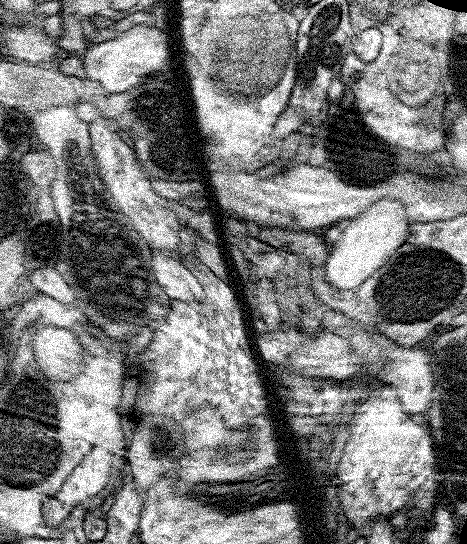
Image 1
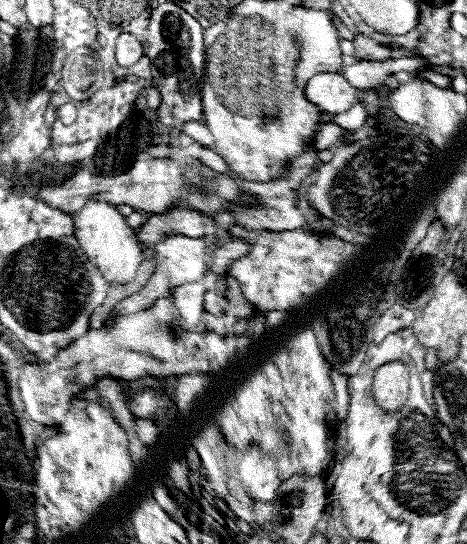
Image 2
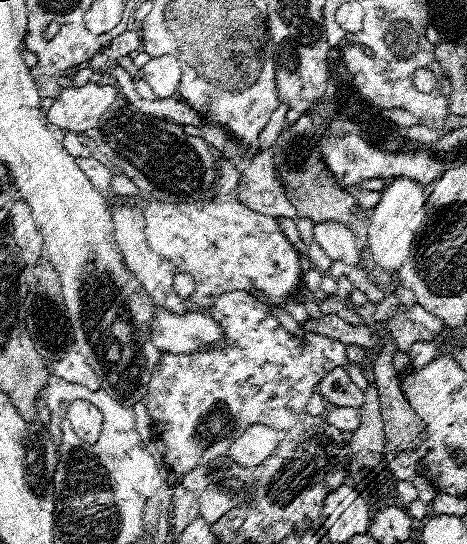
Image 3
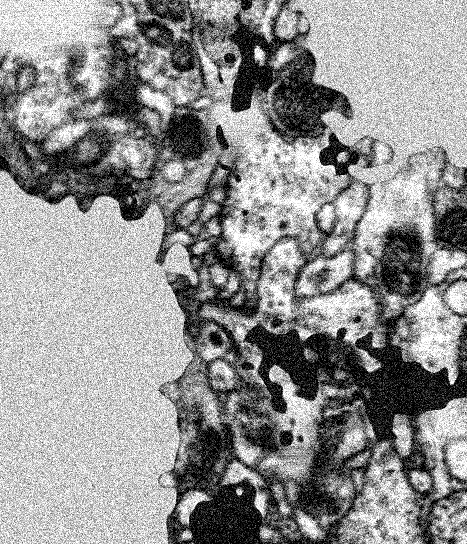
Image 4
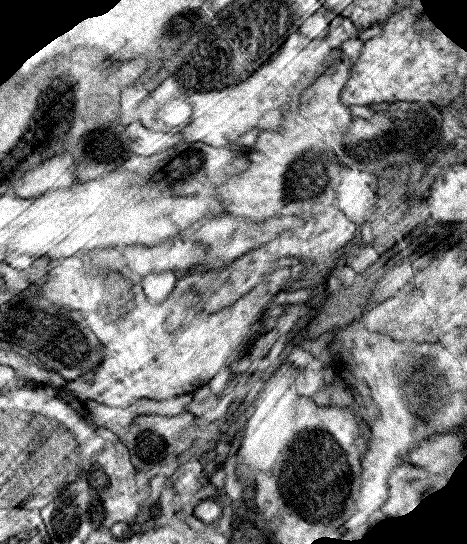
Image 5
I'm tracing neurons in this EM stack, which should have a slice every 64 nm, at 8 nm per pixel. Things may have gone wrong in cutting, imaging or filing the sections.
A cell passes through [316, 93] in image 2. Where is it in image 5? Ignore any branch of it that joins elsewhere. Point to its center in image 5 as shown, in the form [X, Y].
[0, 376]

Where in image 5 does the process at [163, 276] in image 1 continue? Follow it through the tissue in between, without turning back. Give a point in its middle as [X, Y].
[231, 237]

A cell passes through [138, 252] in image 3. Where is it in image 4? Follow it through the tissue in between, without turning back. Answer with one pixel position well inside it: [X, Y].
[348, 208]

